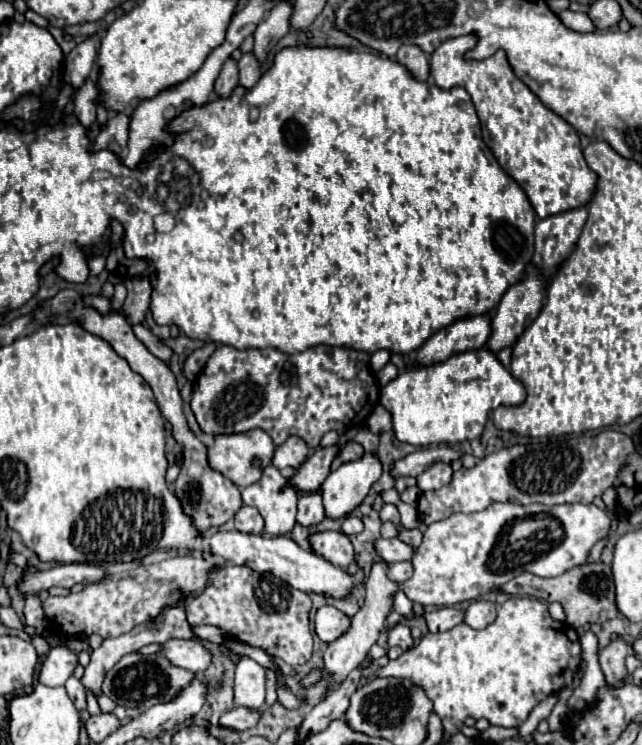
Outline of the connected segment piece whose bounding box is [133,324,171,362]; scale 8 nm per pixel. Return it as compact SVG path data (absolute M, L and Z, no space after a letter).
M133 324L133 332L135 332L135 336L137 336L157 358L161 358L163 362L169 362L169 358L171 358L171 348L165 346L149 328L145 328L143 324Z

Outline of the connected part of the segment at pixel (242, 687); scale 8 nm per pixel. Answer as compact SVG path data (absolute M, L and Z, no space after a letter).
M243 658L235 668L233 702L245 706L265 704L265 668L251 658Z

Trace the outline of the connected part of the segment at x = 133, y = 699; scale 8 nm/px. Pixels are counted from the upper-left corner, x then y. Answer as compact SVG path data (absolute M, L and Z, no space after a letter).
M131 652L125 654L105 676L103 680L103 694L107 698L111 698L115 704L123 706L123 708L137 708L137 710L147 710L155 704L161 702L171 702L185 686L189 686L193 682L195 674L173 666L165 656L161 654L151 654L151 656L143 656L139 652Z

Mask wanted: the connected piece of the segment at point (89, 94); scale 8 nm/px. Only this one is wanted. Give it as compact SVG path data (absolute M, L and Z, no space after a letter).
M87 80L77 90L77 96L75 96L75 116L79 124L87 128L87 132L91 132L91 126L95 124L95 112L97 112L95 98L97 98L97 88L93 80Z

